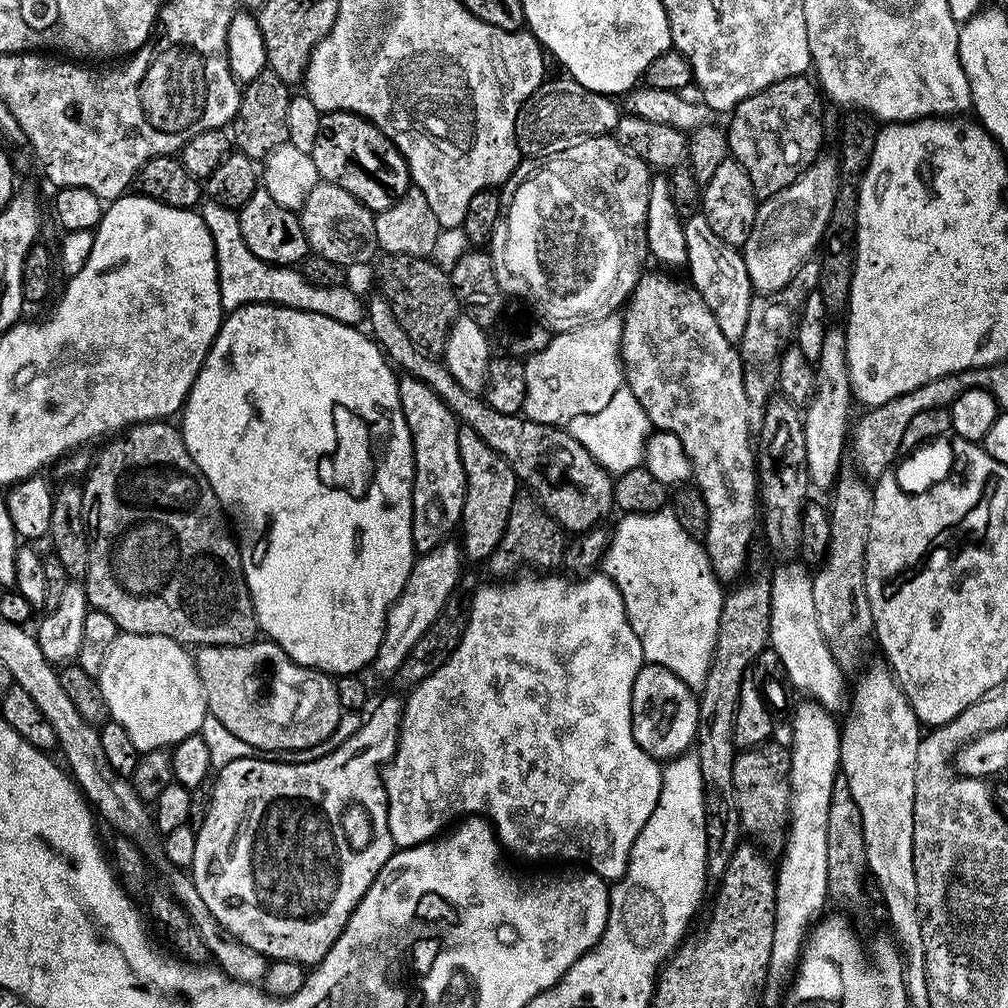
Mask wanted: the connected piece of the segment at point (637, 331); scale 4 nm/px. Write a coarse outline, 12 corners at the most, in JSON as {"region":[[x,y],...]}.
{"region":[[641,275],[626,386],[674,434],[717,580],[758,532],[740,350],[691,283]]}

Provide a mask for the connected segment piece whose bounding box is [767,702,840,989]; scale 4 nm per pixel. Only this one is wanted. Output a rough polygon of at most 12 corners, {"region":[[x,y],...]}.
{"region":[[791,713],[790,800],[775,865],[769,985],[791,981],[829,903],[826,826],[840,728]]}

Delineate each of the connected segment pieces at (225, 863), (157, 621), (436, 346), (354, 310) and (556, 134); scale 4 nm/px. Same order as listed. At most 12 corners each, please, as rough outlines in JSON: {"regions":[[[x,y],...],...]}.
{"regions":[[[404,700],[338,750],[215,773],[190,875],[315,966],[392,857]],[[172,422],[82,480],[89,605],[253,643],[240,545]],[[383,255],[379,293],[417,349],[440,356],[460,314],[431,259]],[[208,202],[220,305],[281,304],[353,326],[351,287],[314,286],[250,254],[239,215]],[[545,79],[520,107],[521,157],[615,133],[613,97]]]}

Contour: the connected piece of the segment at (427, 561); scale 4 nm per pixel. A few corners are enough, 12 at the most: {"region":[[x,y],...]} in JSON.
{"region":[[452,538],[415,557],[371,671],[395,677],[457,591]]}

